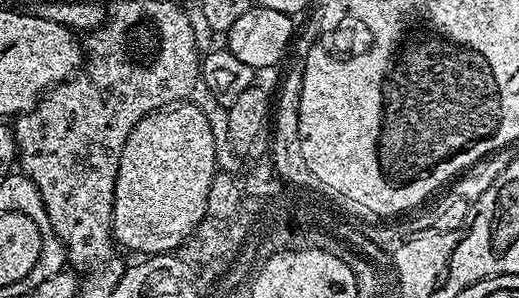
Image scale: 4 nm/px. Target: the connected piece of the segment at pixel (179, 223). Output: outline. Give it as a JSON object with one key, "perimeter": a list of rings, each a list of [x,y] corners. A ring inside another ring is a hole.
{"perimeter":[[[178,103],[170,105],[163,109],[157,109],[151,115],[147,115],[141,122],[137,124],[131,131],[131,135],[127,135],[127,143],[123,143],[123,151],[119,155],[119,171],[115,179],[115,199],[113,200],[113,235],[116,244],[122,250],[134,249],[135,252],[141,253],[137,255],[169,255],[192,235],[196,229],[202,228],[203,222],[207,217],[208,211],[208,192],[211,191],[213,178],[218,175],[217,168],[217,151],[215,149],[215,135],[211,129],[208,112],[197,105],[189,105],[193,103]]]}

